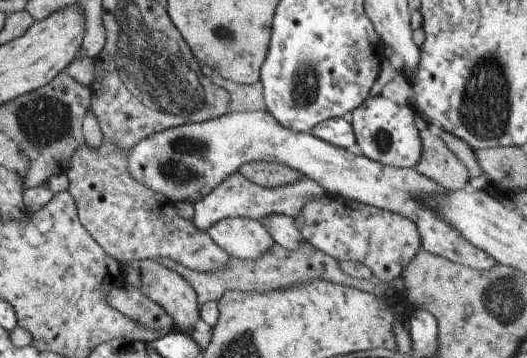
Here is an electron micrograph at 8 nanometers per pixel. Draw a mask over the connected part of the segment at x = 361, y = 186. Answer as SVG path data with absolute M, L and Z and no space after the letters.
M268 111L226 112L203 122L160 130L126 150L126 171L138 183L172 202L194 202L208 195L237 169L250 162L268 162L293 169L315 181L328 194L389 211L415 224L420 248L475 270L497 264L488 253L468 241L420 201L428 195L446 193L442 185L416 173L414 168L395 168L370 161L355 149L347 150L320 141L309 132L290 131L278 125Z

